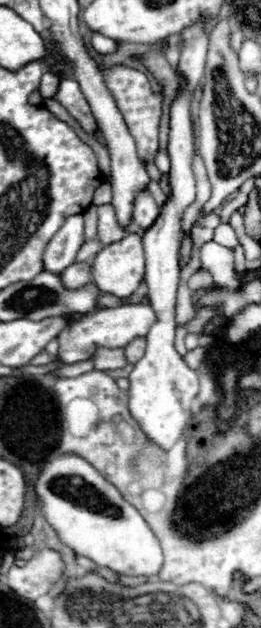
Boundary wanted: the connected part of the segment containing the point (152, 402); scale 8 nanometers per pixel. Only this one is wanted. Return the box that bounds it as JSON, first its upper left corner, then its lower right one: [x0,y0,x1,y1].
[130,23,208,449]

